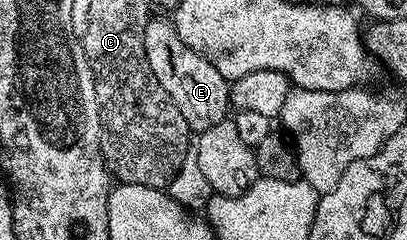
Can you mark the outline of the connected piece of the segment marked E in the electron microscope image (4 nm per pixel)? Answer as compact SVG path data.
M151 17L144 28L144 52L148 56L148 64L164 92L180 108L180 116L188 120L191 131L201 132L227 121L231 113L230 82L200 52L188 48L184 40L180 40L180 32L176 32L173 21L169 17Z

